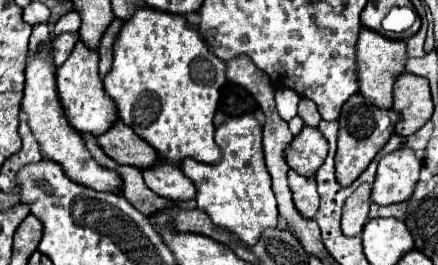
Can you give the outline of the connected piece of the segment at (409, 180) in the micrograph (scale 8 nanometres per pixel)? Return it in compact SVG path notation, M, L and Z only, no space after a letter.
M404 147L384 155L378 163L376 181L372 185L372 201L378 205L406 201L420 179L420 169L422 161L418 161L412 149Z

